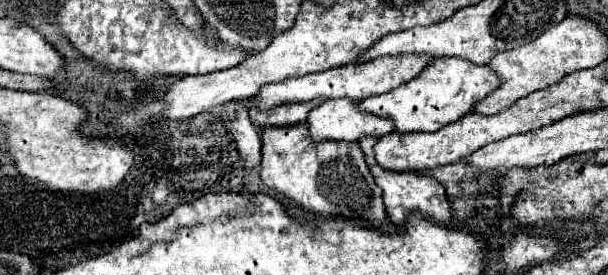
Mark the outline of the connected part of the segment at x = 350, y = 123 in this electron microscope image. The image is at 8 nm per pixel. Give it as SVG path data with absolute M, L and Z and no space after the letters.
M328 100L316 106L306 126L310 130L312 142L320 144L326 140L344 140L344 142L358 142L362 136L384 136L394 132L390 118L372 116L360 112L356 102L352 100Z

